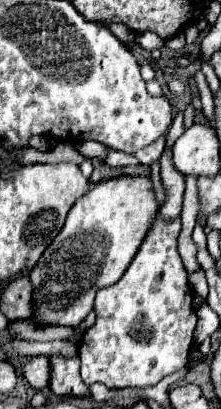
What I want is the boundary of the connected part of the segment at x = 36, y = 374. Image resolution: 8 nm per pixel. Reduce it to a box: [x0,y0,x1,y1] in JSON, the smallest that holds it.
[24,356,50,390]

